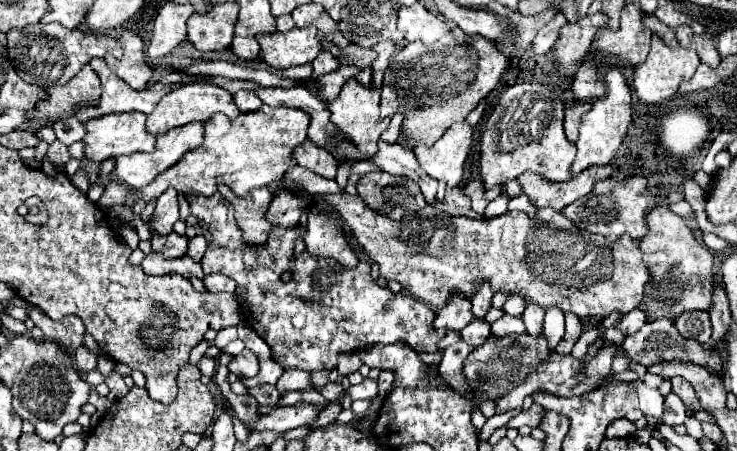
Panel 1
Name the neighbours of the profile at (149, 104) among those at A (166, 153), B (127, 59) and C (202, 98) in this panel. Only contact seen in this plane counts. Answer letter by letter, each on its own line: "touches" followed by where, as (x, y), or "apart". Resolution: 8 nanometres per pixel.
A: apart
B: touches (122, 79)
C: touches (159, 101)

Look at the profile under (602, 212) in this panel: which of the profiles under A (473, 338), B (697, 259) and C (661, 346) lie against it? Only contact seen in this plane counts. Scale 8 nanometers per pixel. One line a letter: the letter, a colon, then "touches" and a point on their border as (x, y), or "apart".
A: apart
B: touches (647, 227)
C: apart

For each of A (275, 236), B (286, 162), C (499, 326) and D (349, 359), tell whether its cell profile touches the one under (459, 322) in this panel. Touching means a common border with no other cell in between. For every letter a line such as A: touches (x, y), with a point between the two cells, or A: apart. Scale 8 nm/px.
A: touches (433, 326)
B: apart
C: apart
D: apart

